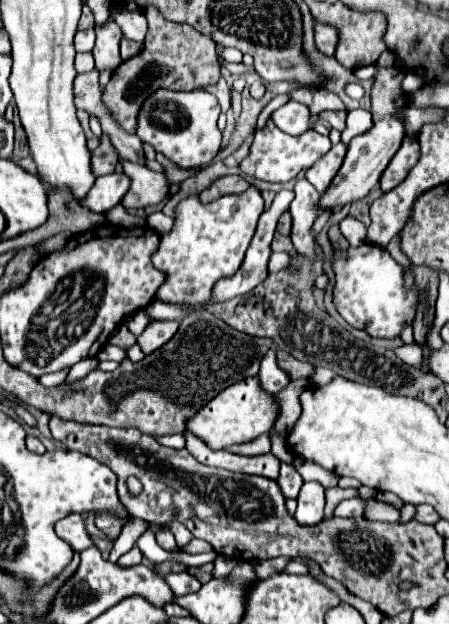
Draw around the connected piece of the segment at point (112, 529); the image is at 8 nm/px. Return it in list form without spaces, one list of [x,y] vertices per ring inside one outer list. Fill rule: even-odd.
[[[107,512],[95,514],[95,516],[97,516],[97,526],[99,526],[103,532],[107,532],[111,538],[117,538],[117,536],[121,534],[121,528],[123,528],[121,520],[117,520],[115,516],[109,516]]]

